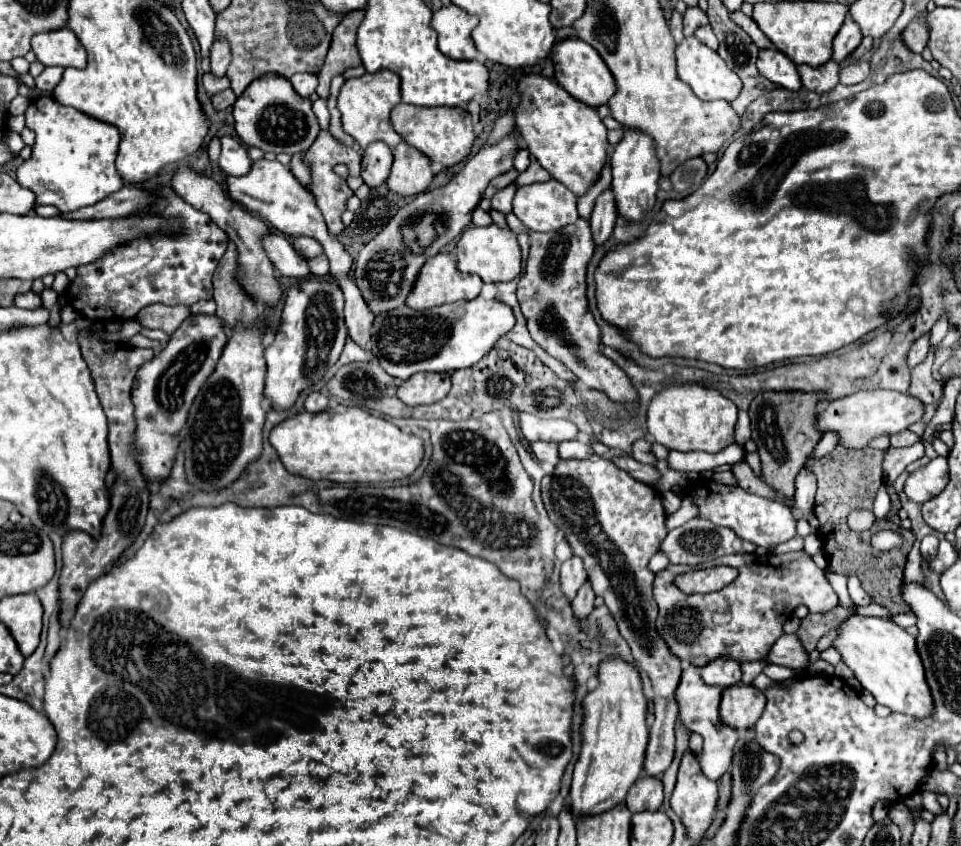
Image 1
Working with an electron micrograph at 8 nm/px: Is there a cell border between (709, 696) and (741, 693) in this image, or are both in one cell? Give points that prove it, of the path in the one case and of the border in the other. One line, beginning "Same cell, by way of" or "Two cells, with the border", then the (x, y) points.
Two cells, with the border (723, 689), (722, 701), (720, 704), (720, 716), (722, 722), (741, 732)

